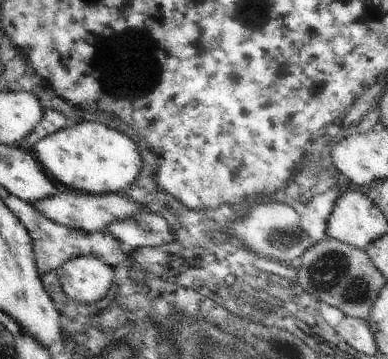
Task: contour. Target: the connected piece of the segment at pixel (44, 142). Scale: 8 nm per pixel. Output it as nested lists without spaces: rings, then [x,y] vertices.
[[[91,117],[83,122],[71,122],[67,128],[44,137],[33,146],[33,151],[34,157],[51,178],[75,192],[87,194],[122,193],[126,187],[133,185],[143,169],[143,159],[135,139]]]

